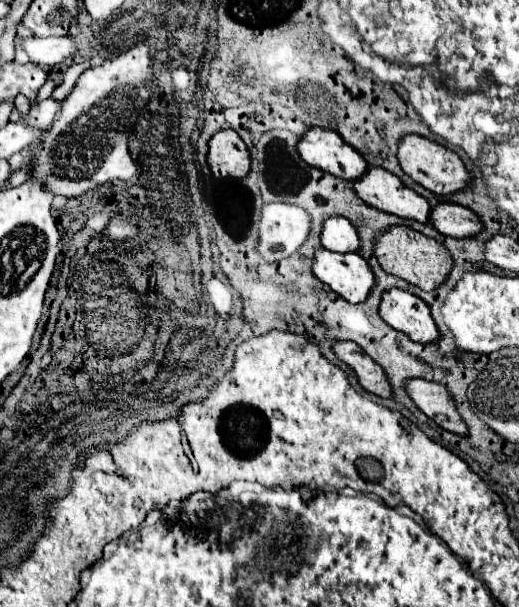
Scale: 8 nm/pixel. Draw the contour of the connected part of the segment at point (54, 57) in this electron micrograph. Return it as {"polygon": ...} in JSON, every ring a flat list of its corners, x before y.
{"polygon":[[69,36,63,38,23,38,23,50,33,64,41,68,51,68,63,62,75,52,75,44]]}

